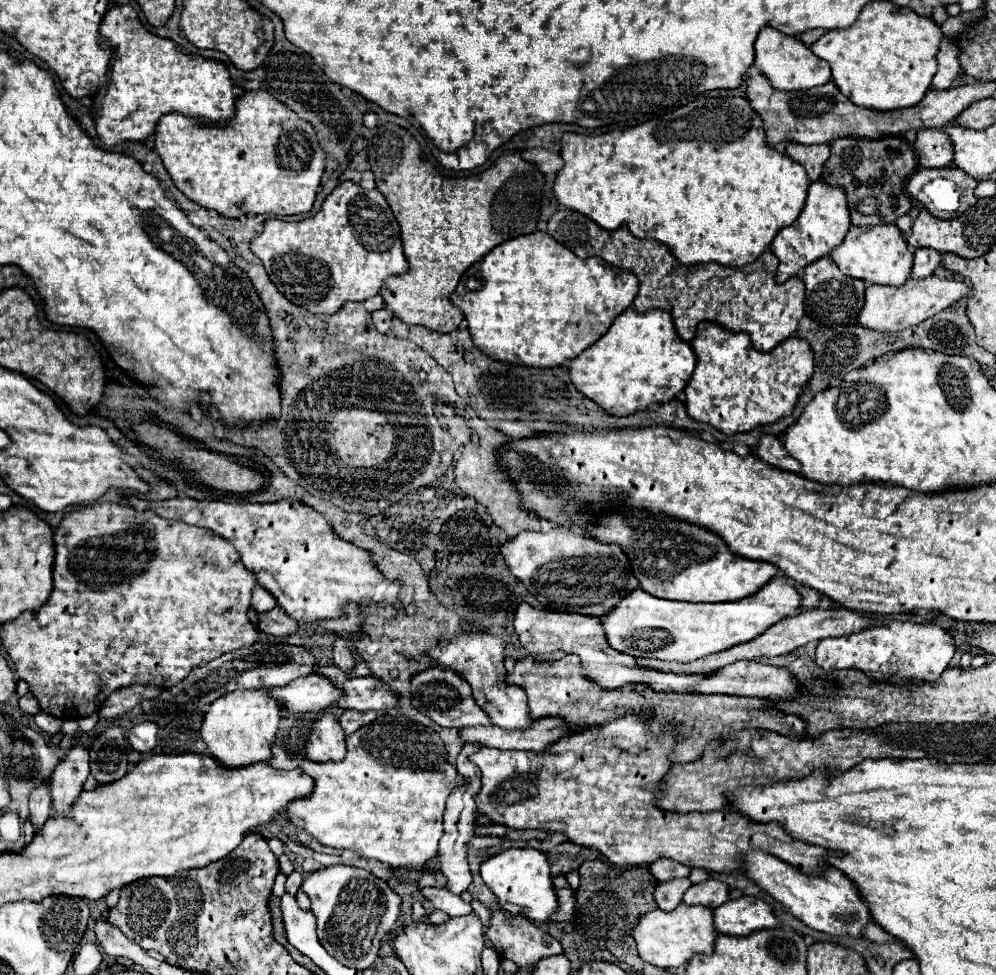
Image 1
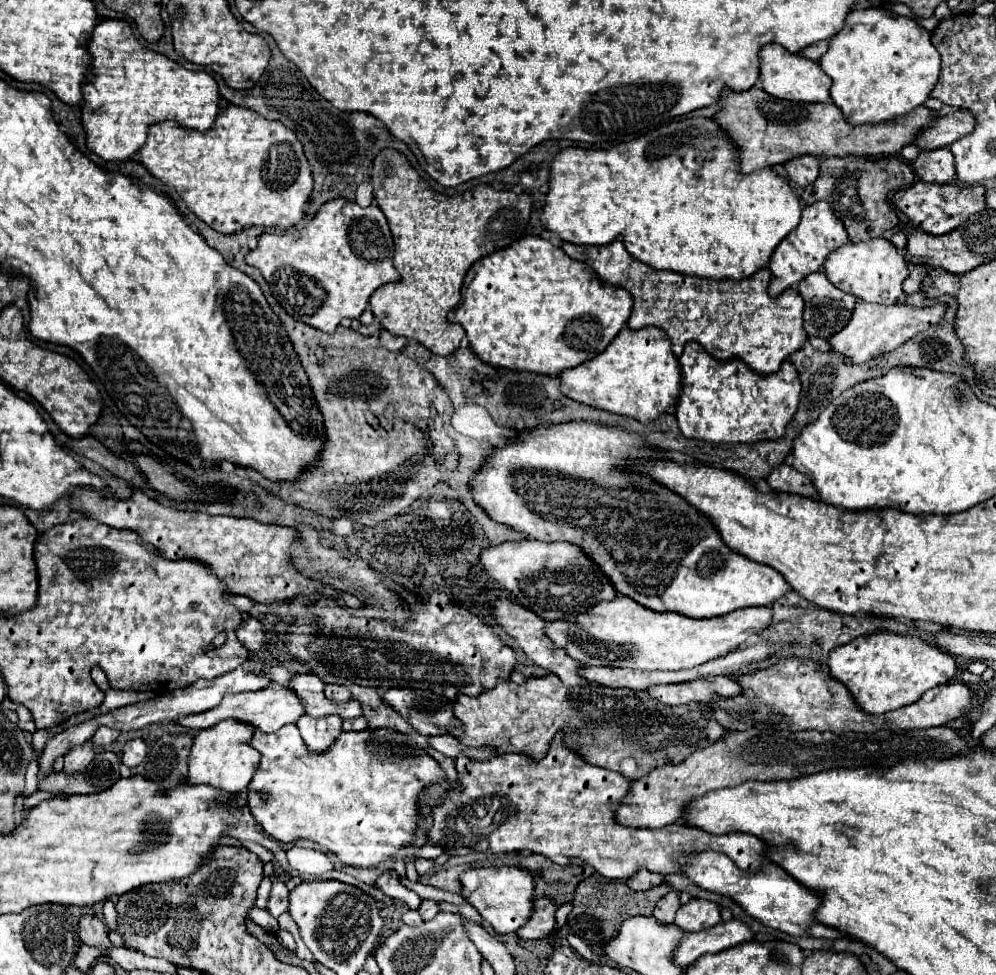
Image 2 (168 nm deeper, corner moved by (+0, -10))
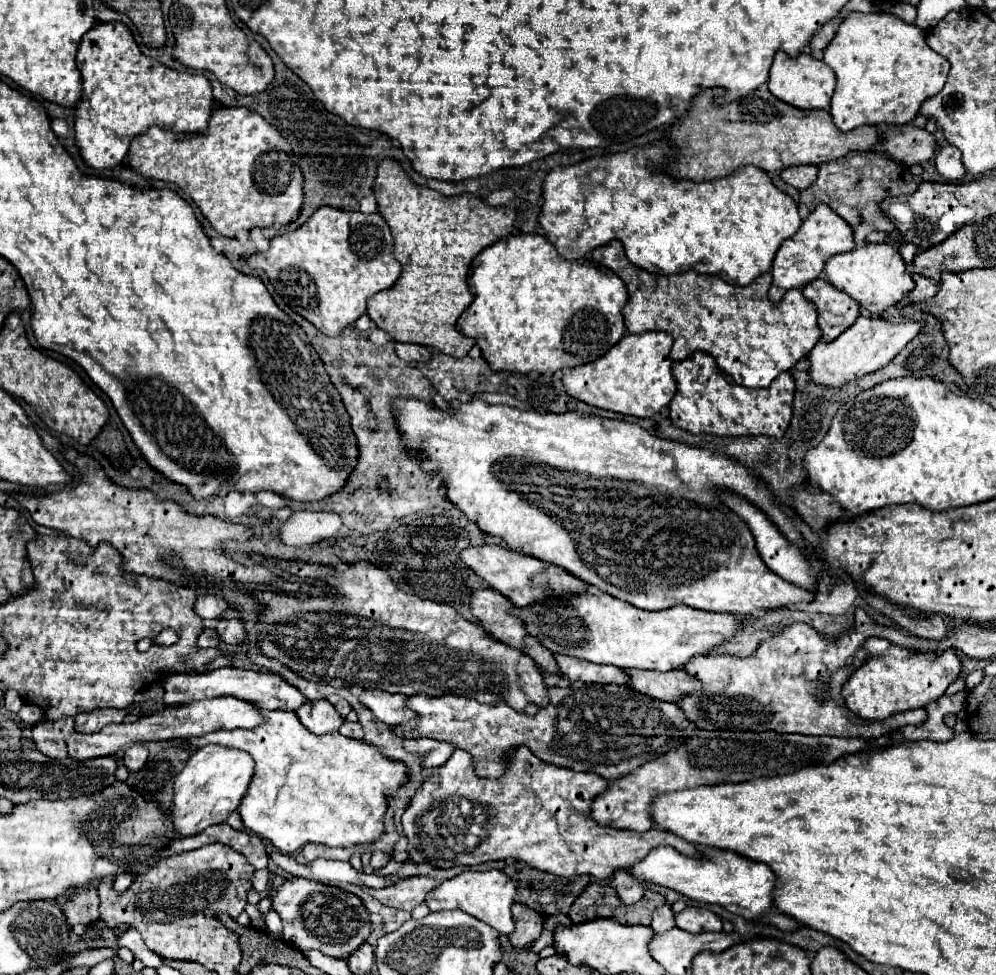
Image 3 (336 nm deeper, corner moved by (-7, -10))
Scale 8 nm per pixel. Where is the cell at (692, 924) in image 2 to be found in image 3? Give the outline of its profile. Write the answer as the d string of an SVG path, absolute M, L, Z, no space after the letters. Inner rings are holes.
M688 906L680 914L676 914L676 926L686 932L720 932L722 920L706 908Z

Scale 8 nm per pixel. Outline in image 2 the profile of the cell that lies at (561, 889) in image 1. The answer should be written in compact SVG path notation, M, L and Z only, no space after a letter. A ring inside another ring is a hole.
M541 898L533 902L533 914L531 918L517 930L517 936L523 940L539 940L553 932L555 928L555 910L553 902L549 898Z

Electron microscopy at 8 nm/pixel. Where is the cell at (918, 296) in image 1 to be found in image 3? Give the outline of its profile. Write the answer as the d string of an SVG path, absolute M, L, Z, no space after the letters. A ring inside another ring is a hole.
M858 316L856 322L836 340L832 340L830 344L820 340L812 348L812 352L808 354L810 376L816 384L822 384L822 386L842 386L842 384L854 382L864 374L884 368L912 338L916 338L916 334L920 334L922 328L924 328L924 322L916 322L916 320L894 324L894 322L886 322L880 316L870 316L870 318Z

